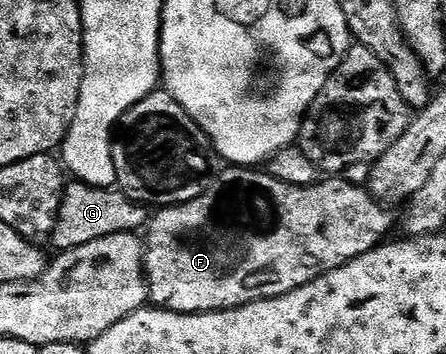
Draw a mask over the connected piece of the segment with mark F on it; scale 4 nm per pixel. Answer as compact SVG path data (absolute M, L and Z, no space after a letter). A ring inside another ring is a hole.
M233 165L227 166L225 169L227 171L219 170L211 178L209 187L200 197L187 203L177 203L174 207L163 207L149 220L148 230L144 235L144 274L148 299L153 306L163 307L166 311L176 313L208 313L248 305L252 301L280 297L284 293L292 293L300 285L308 285L308 281L316 281L316 277L326 275L332 269L368 253L372 248L379 246L389 236L386 234L396 227L394 211L389 206L379 203L365 186L349 184L341 177L326 177L312 184L311 187L301 187L300 185L288 185L284 181L276 181L276 177L272 177L262 169Z

